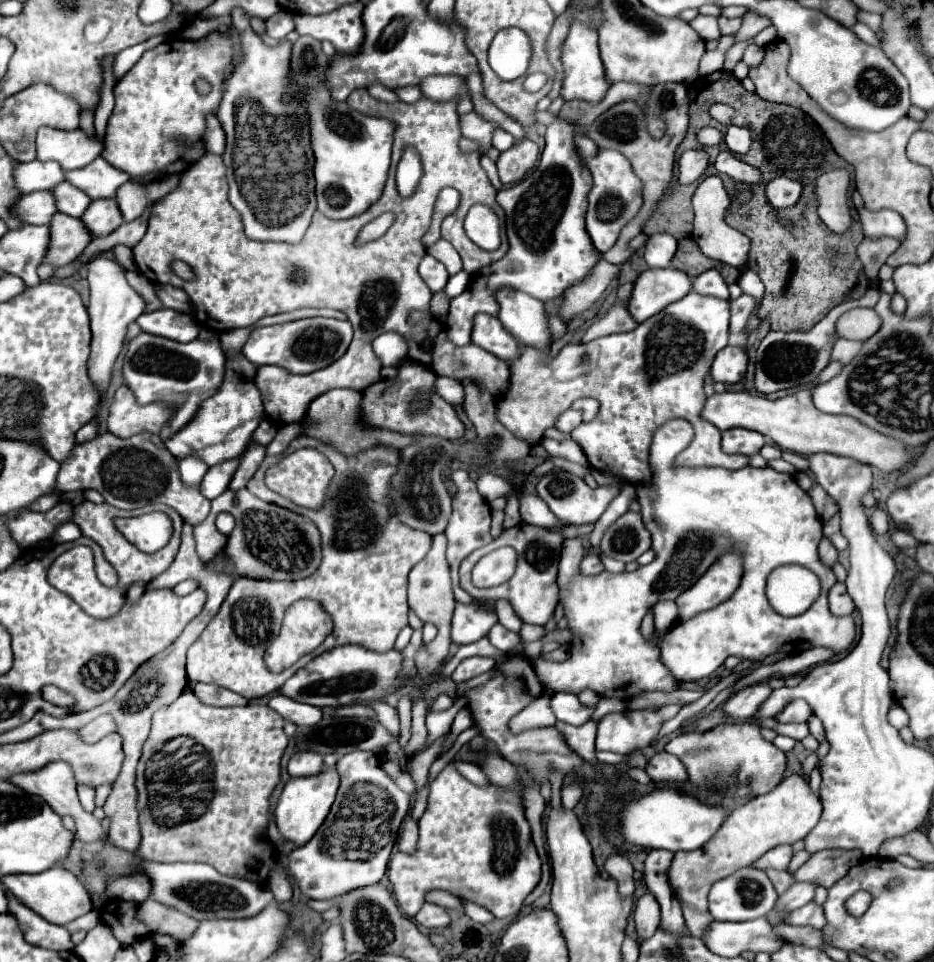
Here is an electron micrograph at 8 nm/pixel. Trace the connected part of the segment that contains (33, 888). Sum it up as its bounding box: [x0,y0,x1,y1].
[3,867,91,925]

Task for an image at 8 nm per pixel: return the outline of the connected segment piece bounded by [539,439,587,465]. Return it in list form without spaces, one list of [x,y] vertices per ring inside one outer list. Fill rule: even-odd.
[[[541,439],[539,443],[551,457],[565,457],[569,461],[587,465],[587,457],[583,455],[581,447],[575,441],[555,441],[555,439]]]

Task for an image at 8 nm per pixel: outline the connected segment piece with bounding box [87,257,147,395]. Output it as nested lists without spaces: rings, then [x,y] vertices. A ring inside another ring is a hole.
[[[97,257],[89,263],[89,275],[87,275],[89,287],[91,287],[91,301],[89,301],[89,317],[91,317],[91,331],[93,331],[93,341],[91,341],[91,359],[89,359],[89,377],[99,383],[101,395],[105,395],[105,389],[109,385],[111,377],[111,367],[121,351],[121,343],[127,333],[127,325],[135,321],[141,313],[145,313],[147,303],[145,299],[127,285],[123,269],[105,257]]]

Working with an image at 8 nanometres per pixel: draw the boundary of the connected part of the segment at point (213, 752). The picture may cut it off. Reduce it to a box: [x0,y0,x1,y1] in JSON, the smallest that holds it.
[135,691,289,883]

